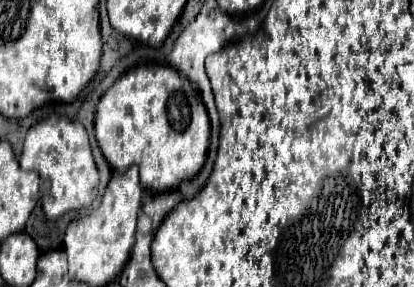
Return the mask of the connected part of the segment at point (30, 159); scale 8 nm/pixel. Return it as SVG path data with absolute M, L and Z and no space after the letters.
M50 115L28 131L20 167L40 175L40 201L48 219L58 219L68 211L90 207L98 197L98 169L94 165L88 133L82 123L70 121L68 117Z

